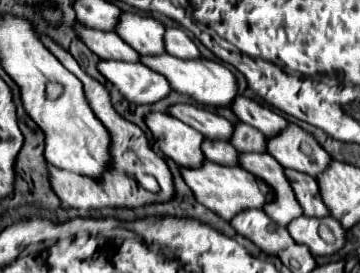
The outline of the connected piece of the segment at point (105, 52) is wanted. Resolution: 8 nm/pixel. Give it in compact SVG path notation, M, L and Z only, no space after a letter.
M75 22L73 30L81 38L81 42L87 44L87 48L91 52L95 52L99 58L123 60L123 62L139 62L139 54L131 46L127 46L127 42L123 42L115 32L93 30L93 28L87 28L81 22Z

